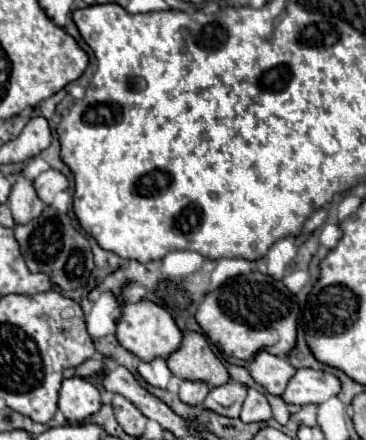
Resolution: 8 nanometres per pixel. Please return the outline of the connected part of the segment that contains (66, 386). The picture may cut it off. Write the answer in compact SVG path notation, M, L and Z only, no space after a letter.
M71 377L63 379L57 405L69 421L85 421L89 415L99 411L101 397L93 383L81 377Z

